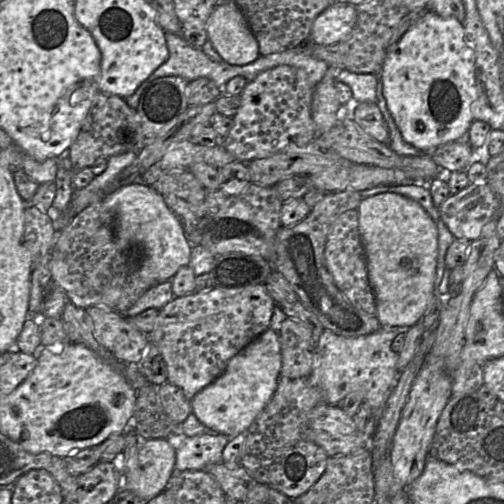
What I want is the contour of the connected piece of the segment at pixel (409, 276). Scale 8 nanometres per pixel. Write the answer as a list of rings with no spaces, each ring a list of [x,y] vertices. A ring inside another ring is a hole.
[[[393,193],[364,199],[357,211],[376,316],[381,326],[412,327],[422,319],[434,297],[438,257],[436,224],[416,201]]]

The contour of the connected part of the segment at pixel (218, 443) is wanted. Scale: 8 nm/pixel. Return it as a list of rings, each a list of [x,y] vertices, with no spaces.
[[[218,433],[186,437],[176,448],[174,472],[204,470],[222,461],[222,452],[231,438]]]

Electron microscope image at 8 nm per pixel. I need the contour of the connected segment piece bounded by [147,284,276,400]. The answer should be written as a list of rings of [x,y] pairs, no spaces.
[[[264,284],[242,289],[212,288],[184,297],[174,297],[159,310],[157,325],[147,336],[161,353],[167,368],[167,382],[181,388],[187,399],[210,385],[224,371],[228,361],[264,333],[276,303]]]

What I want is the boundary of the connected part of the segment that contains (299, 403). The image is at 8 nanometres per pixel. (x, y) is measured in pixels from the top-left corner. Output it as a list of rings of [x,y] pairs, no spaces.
[[[279,377],[277,388],[270,401],[245,432],[246,440],[240,466],[248,472],[251,478],[291,499],[296,499],[306,493],[319,480],[326,469],[329,456],[323,448],[303,439],[300,434],[300,426],[305,420],[306,414],[319,404],[327,403],[323,401],[320,390],[309,384],[308,378],[290,379]]]

